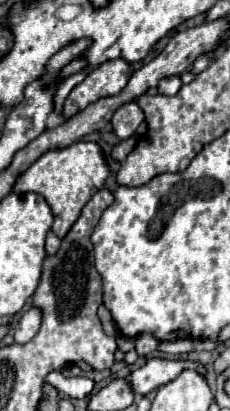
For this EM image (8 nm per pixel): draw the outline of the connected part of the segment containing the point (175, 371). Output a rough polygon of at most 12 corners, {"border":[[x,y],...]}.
{"border":[[149,359],[127,379],[137,395],[163,387],[185,369],[203,377],[199,361]]}

